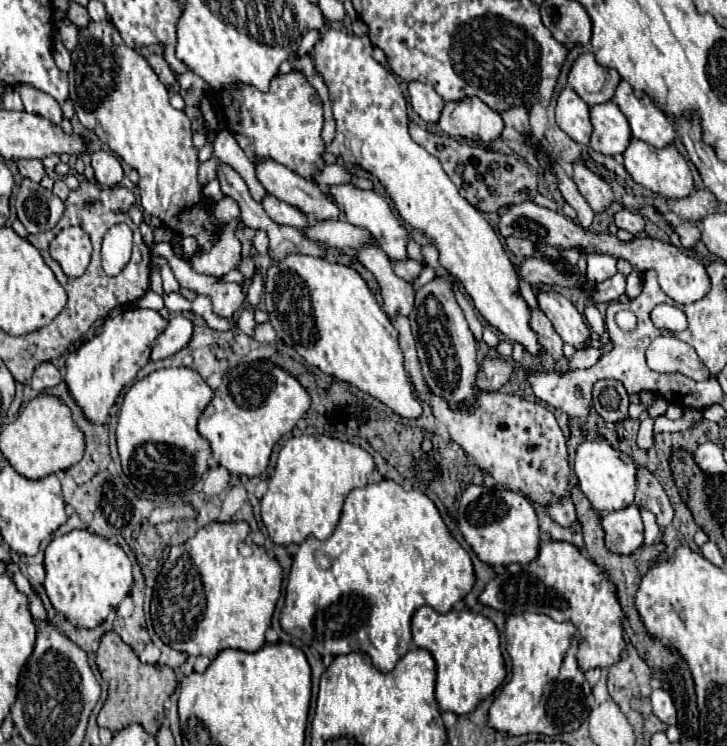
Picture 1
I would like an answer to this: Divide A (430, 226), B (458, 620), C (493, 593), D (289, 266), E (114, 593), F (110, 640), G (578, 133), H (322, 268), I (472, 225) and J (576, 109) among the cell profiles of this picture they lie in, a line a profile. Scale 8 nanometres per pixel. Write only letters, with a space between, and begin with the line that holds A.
A I
B
C
D H
E
F
G J

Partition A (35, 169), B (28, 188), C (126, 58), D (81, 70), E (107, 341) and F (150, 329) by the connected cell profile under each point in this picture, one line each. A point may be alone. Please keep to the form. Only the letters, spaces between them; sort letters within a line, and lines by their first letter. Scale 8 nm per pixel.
A
B
C D
E F

